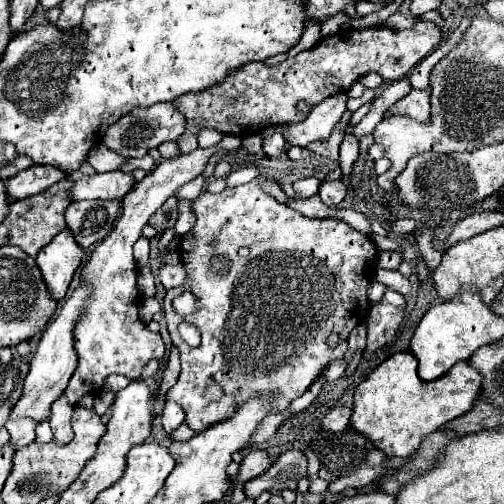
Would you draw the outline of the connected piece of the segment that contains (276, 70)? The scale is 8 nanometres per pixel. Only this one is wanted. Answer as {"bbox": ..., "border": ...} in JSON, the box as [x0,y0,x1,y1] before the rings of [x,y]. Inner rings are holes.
{"bbox":[172,20,440,152],"border":[[[416,20],[410,30],[350,30],[322,38],[322,42],[318,42],[314,48],[304,50],[294,58],[286,58],[276,66],[268,66],[264,62],[244,64],[242,68],[234,70],[222,84],[206,88],[206,92],[178,96],[172,102],[176,110],[186,118],[186,130],[176,138],[176,144],[182,152],[192,152],[198,146],[194,140],[202,128],[246,138],[266,126],[300,122],[304,116],[296,110],[296,102],[304,100],[314,106],[332,94],[346,92],[358,78],[368,72],[376,72],[390,82],[400,80],[438,46],[440,34],[440,26],[420,20]]]}

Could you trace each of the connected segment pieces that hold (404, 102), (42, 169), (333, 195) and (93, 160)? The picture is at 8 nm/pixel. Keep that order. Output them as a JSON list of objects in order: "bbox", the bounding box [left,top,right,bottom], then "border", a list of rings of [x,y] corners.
[{"bbox":[390,88,430,122],"border":[[[414,88],[408,96],[398,100],[390,110],[392,114],[410,116],[418,122],[430,120],[430,88],[424,88],[424,90]]]},{"bbox":[6,166,66,200],"border":[[[32,166],[6,180],[6,194],[12,200],[22,200],[44,192],[52,184],[60,182],[66,174],[54,166]]]},{"bbox":[318,180,346,208],"border":[[[334,180],[334,182],[322,182],[318,196],[322,198],[322,202],[330,208],[336,208],[344,196],[346,196],[346,186],[342,184],[342,180]]]},{"bbox":[88,144,124,172],"border":[[[98,144],[90,150],[88,154],[88,164],[96,170],[96,172],[108,172],[108,170],[118,170],[124,164],[124,156],[118,156],[116,152],[110,152],[104,148],[104,144]]]}]

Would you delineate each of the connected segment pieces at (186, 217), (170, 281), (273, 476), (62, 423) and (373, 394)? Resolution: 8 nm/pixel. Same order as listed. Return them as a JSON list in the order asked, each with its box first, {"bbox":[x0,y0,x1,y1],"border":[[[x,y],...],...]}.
[{"bbox":[174,200,196,236],"border":[[[180,200],[180,202],[178,202],[178,208],[180,208],[180,216],[178,216],[178,220],[176,220],[174,230],[176,230],[178,236],[182,236],[182,234],[186,234],[186,232],[194,226],[196,216],[194,216],[192,210],[190,210],[190,200]]]},{"bbox":[158,264,186,290],"border":[[[166,264],[158,268],[158,280],[166,290],[182,284],[184,276],[186,276],[186,270],[182,268],[182,264]]]},{"bbox":[256,450,306,494],"border":[[[288,450],[268,468],[268,472],[256,478],[256,490],[274,494],[282,490],[296,492],[296,484],[306,476],[306,468],[306,456],[298,450]]]},{"bbox":[50,396,72,444],"border":[[[60,396],[52,408],[50,408],[50,426],[54,432],[54,442],[66,444],[72,440],[72,404],[66,400],[66,396]]]},{"bbox":[350,352,482,456],"border":[[[396,352],[376,366],[366,380],[362,380],[354,392],[354,414],[350,426],[360,430],[374,442],[376,448],[392,456],[412,456],[418,452],[422,440],[454,418],[474,408],[476,396],[482,386],[480,372],[462,360],[446,372],[440,380],[424,382],[418,376],[418,360],[412,352]]]}]

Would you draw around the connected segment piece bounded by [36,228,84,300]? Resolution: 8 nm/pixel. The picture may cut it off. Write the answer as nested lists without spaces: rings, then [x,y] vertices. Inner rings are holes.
[[[64,228],[60,234],[56,234],[52,238],[52,242],[38,252],[36,262],[42,268],[42,276],[50,288],[50,292],[54,292],[56,300],[64,298],[68,284],[70,284],[74,272],[78,270],[82,258],[84,258],[84,250],[76,244],[76,240],[68,228]]]

